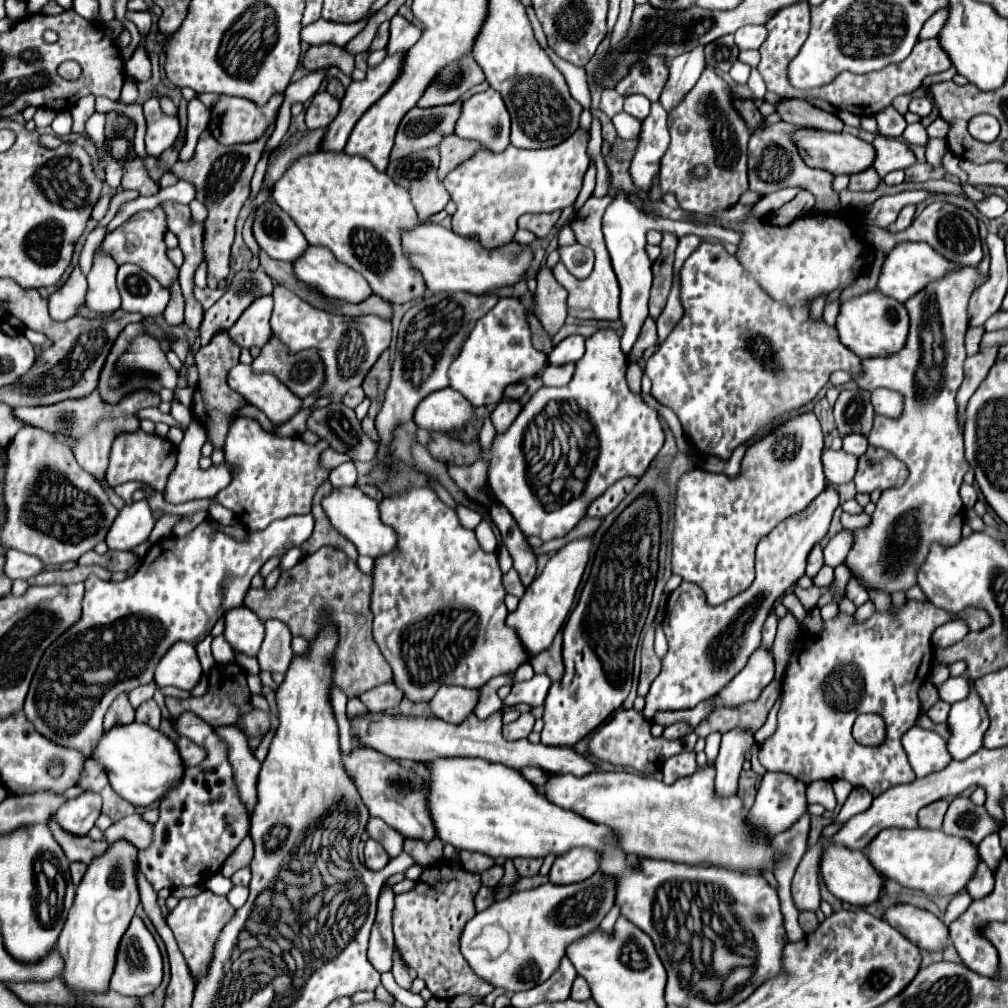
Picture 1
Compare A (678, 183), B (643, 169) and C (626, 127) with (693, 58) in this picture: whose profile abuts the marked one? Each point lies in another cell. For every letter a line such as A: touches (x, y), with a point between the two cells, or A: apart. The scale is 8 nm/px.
A: touches (688, 90)
B: touches (663, 106)
C: apart

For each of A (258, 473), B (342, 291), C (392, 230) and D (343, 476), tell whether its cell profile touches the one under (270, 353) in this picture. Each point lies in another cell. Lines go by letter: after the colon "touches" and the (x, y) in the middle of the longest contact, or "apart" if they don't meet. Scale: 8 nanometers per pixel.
A: apart
B: apart
C: apart
D: apart

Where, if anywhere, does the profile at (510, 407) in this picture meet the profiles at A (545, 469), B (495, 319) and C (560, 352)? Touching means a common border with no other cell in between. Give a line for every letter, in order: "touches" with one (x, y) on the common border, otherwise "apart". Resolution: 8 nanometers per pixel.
A: touches (512, 422)
B: touches (497, 403)
C: apart

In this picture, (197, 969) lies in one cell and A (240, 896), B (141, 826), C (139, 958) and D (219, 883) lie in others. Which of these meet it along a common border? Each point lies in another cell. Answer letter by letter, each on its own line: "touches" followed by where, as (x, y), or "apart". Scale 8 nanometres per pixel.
A: touches (230, 902)
B: apart
C: apart
D: touches (214, 892)

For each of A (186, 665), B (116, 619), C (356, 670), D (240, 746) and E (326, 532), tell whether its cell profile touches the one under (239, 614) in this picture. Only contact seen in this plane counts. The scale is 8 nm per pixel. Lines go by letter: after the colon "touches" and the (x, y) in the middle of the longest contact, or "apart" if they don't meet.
A: apart
B: touches (230, 608)
C: touches (254, 613)
D: apart
E: apart

